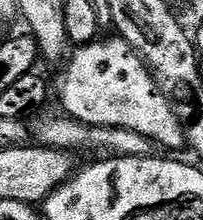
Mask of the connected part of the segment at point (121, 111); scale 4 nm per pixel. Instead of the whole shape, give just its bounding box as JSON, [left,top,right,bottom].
[61,38,184,148]

